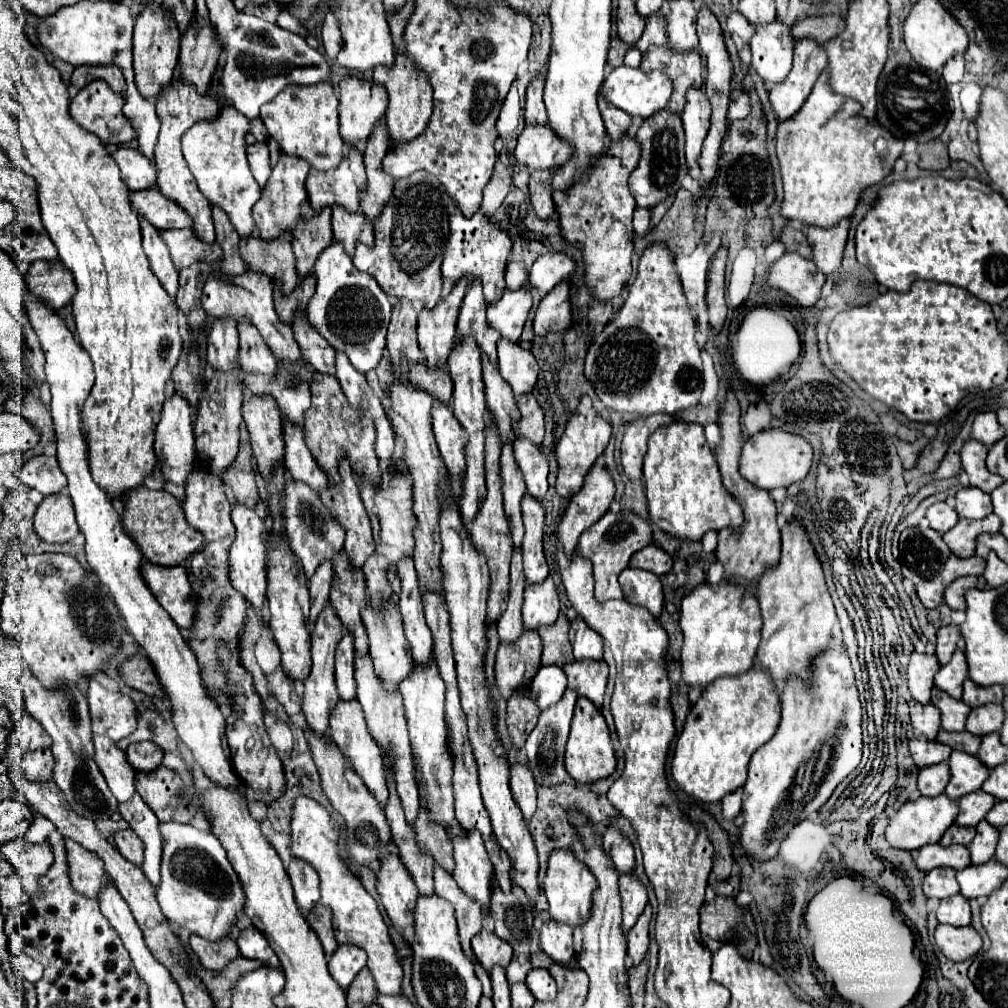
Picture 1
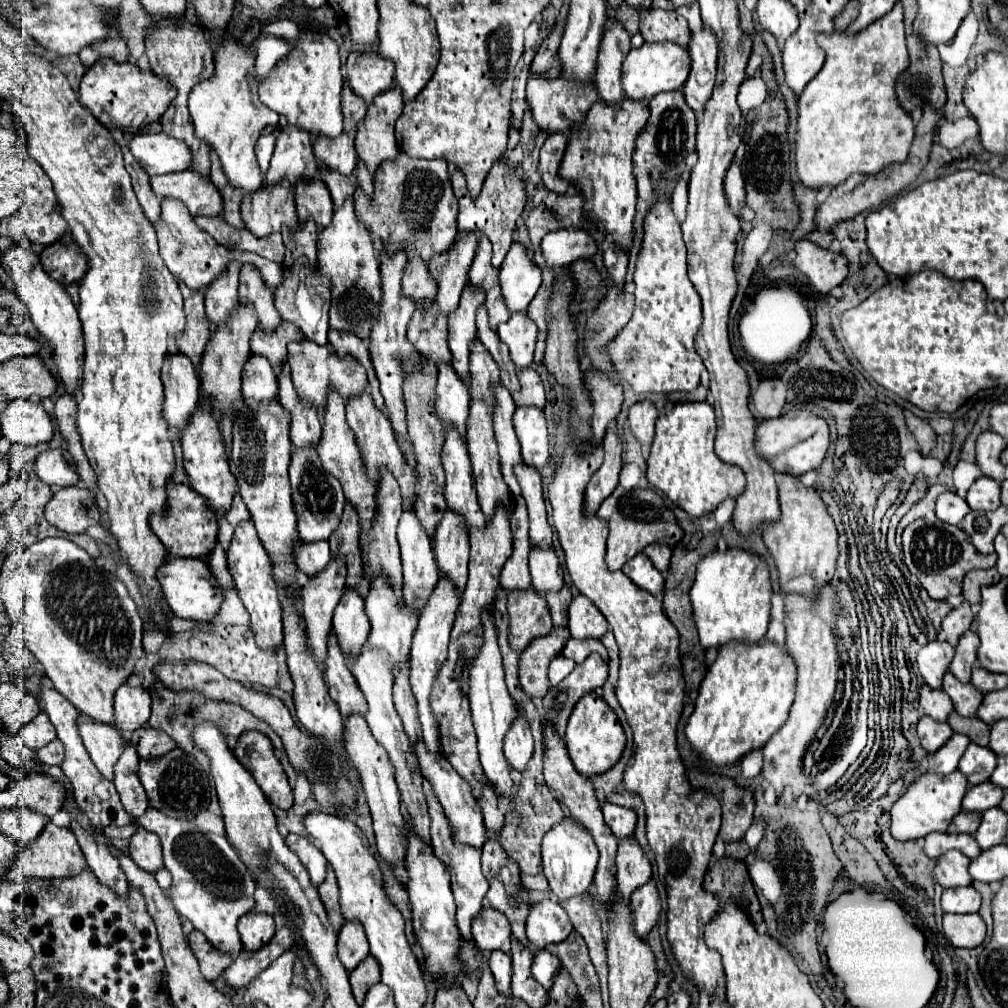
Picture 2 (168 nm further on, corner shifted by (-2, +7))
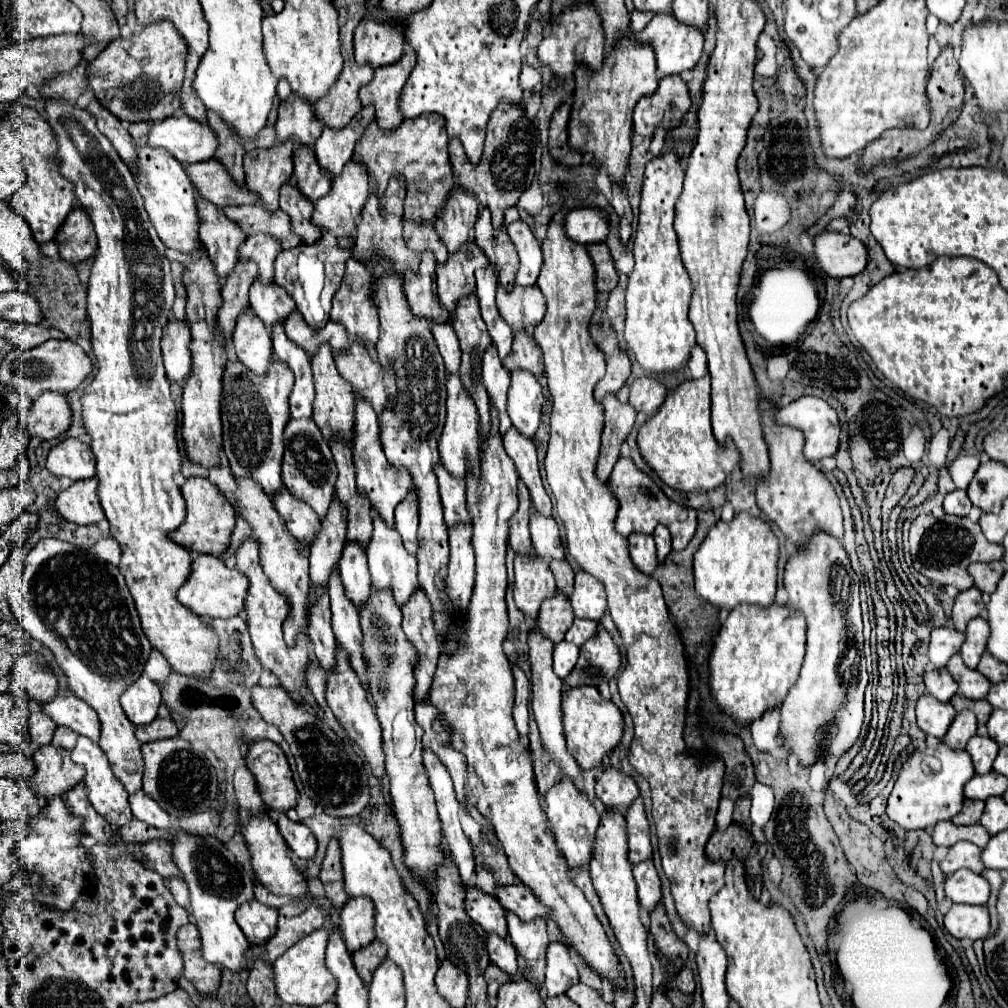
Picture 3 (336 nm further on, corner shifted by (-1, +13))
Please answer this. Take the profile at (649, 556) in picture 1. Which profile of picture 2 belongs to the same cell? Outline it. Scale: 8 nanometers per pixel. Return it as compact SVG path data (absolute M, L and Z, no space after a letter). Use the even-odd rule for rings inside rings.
M650 544L650 546L646 546L642 552L652 560L652 564L654 564L660 572L668 570L668 562L670 562L670 558L672 558L672 548L670 548L670 546Z

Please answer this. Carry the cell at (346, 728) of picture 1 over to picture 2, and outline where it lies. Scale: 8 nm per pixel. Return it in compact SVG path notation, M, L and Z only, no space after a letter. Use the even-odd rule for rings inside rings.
M330 634L328 638L328 666L326 666L326 684L328 684L328 692L332 696L332 700L338 704L340 714L344 718L358 714L358 716L366 716L368 712L368 704L364 694L360 692L360 688L356 686L356 678L354 674L348 670L344 654L340 652L340 648L336 646L336 638L334 634Z

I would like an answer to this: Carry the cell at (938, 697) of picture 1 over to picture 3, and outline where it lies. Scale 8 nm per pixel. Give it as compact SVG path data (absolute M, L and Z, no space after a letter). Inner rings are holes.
M955 654L949 664L947 664L947 670L951 672L951 676L957 680L959 684L959 692L971 700L981 700L987 696L989 688L991 688L991 682L979 672L979 670L973 670L973 668L967 668L961 660L959 654Z

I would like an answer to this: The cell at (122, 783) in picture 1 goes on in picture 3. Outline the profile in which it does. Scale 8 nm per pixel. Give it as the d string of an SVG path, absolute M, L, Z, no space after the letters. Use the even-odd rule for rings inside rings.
M55 696L47 704L39 704L39 708L59 726L69 726L77 734L83 734L91 738L93 742L99 742L99 718L97 714L77 696L59 698Z

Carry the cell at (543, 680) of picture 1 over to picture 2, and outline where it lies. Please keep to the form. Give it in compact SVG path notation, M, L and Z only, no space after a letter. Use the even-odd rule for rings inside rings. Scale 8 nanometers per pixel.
M562 654L556 656L552 662L550 662L550 670L548 670L548 678L550 678L550 684L556 686L558 682L562 682L572 670L574 670L574 662L570 658L564 658Z

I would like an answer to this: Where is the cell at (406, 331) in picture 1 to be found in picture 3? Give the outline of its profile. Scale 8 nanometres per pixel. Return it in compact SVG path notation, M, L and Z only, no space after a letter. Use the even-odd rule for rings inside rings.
M405 220L403 236L411 250L415 250L415 252L433 250L437 264L443 264L447 260L447 248L443 248L443 244L439 244L439 234L433 228L435 228L433 224L415 224L413 220Z

